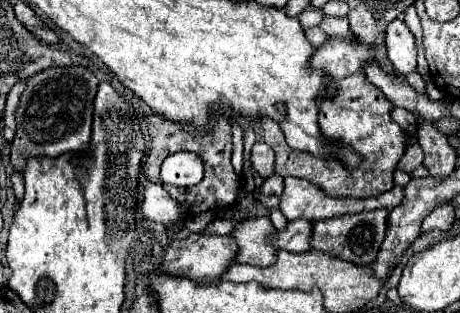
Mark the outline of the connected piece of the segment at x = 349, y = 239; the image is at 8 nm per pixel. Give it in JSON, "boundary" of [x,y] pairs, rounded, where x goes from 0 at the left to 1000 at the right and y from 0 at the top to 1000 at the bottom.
{"boundary":[[[807,671],[807,677],[750,684],[737,696],[693,703],[693,709],[685,709],[685,728],[680,728],[676,799],[715,805],[715,812],[746,824],[754,837],[767,837],[767,843],[807,843],[824,805],[833,760],[837,760],[841,690],[846,690],[846,671]]]}

